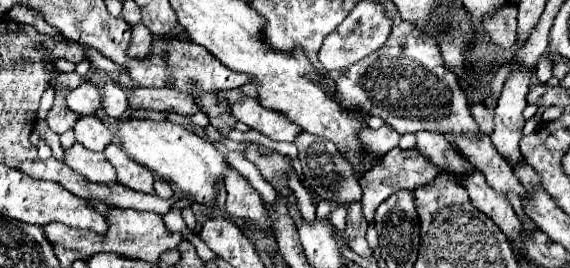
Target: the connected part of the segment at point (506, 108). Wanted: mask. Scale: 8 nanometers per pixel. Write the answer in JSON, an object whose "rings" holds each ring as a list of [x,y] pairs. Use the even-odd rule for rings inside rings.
{"rings":[[[517,66],[507,78],[495,108],[495,130],[491,134],[491,142],[509,164],[517,164],[523,160],[519,152],[519,140],[525,126],[523,110],[527,106],[525,96],[529,92],[529,84],[531,72]]]}

